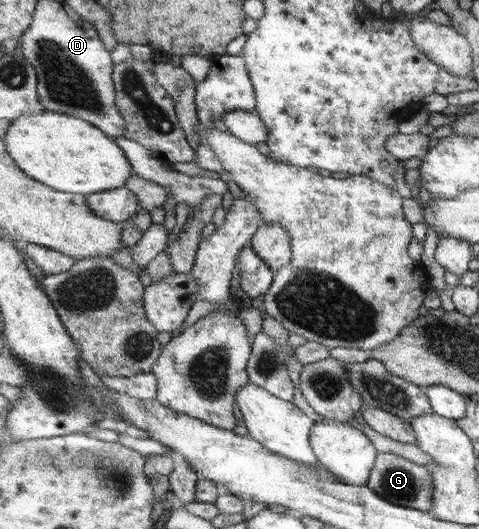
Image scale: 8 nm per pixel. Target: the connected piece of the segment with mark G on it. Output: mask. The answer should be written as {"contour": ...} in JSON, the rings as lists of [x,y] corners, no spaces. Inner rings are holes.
{"contour":[[[379,453],[367,487],[396,505],[427,512],[435,507],[434,477],[432,477],[431,469],[416,465],[416,463],[396,456],[394,453]]]}

